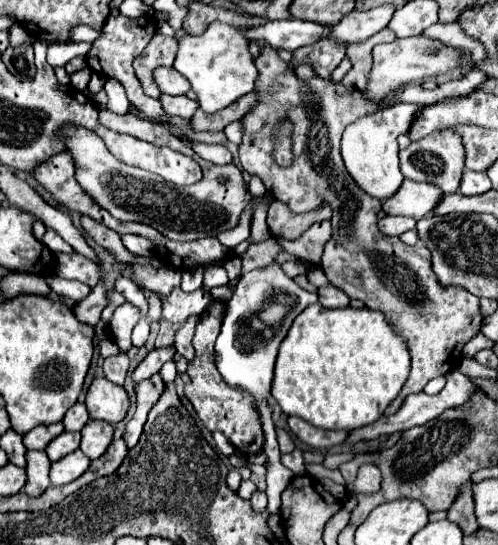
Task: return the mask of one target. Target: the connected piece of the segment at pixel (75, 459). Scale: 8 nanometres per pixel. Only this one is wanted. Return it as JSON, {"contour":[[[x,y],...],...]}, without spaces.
{"contour":[[[78,449],[78,451],[66,455],[64,459],[52,463],[50,481],[52,481],[54,487],[72,483],[72,481],[76,481],[80,475],[84,475],[84,471],[88,471],[88,467],[90,467],[90,459]]]}

